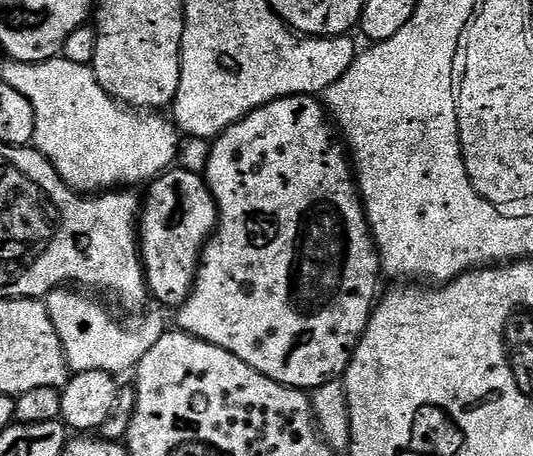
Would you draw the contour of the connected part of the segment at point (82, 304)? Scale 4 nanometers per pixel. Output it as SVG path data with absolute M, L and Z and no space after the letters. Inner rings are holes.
M74 289L52 290L45 299L49 320L53 320L53 328L57 328L61 348L67 357L68 371L77 374L109 372L122 376L126 370L134 371L145 352L149 352L149 348L153 348L165 333L165 326L159 322L147 322L140 330L126 330L121 323L115 322L114 316L101 303L71 290Z

